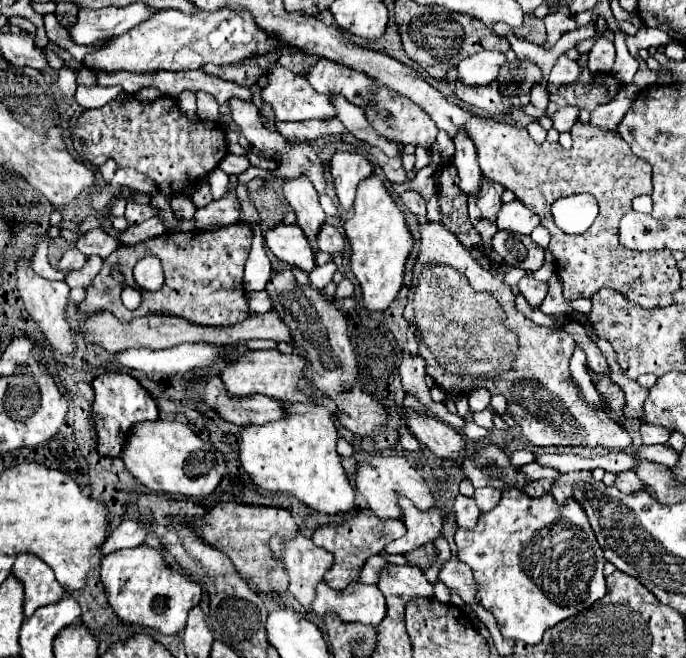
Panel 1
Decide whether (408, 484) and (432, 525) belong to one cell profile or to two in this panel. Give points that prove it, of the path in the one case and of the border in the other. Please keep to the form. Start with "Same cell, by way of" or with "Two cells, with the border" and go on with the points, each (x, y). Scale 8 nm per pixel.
Two cells, with the border (401, 519), (402, 513), (397, 503), (399, 495), (407, 496), (414, 503), (414, 506), (421, 511), (428, 511), (434, 507)

